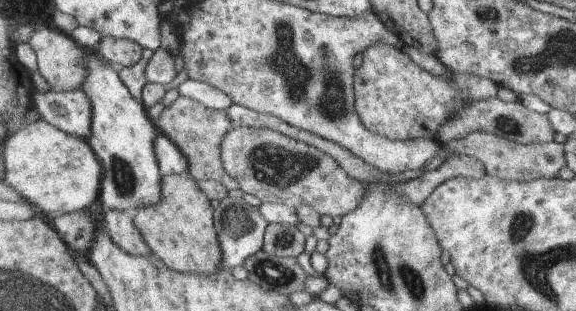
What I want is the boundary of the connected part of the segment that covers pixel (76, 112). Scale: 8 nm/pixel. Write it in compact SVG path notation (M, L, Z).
M37 90L33 94L33 104L41 119L63 129L69 134L89 138L92 133L93 103L83 90L47 93Z

